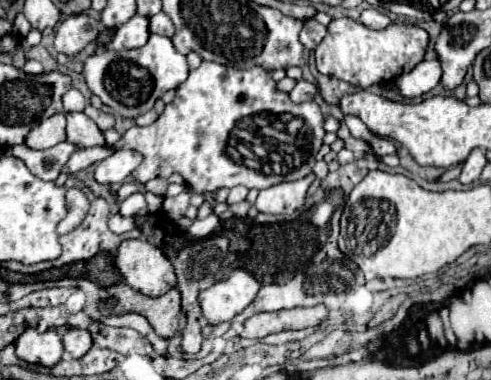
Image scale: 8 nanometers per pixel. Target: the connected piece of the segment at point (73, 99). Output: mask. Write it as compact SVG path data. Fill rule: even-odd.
M73 88L63 96L63 112L81 112L87 106L87 100Z

